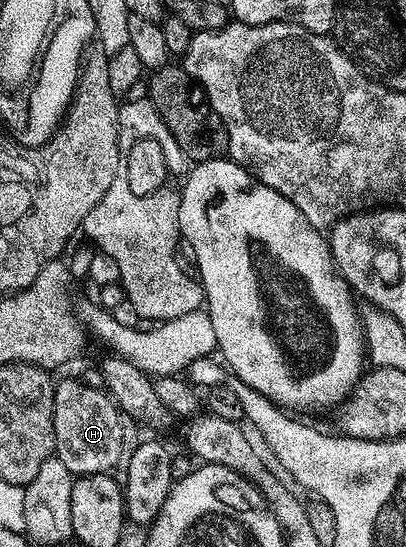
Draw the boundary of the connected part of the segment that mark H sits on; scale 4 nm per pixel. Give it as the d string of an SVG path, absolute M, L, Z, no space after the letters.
M64 379L55 384L55 456L74 477L113 472L126 451L122 414L105 390L80 381Z

